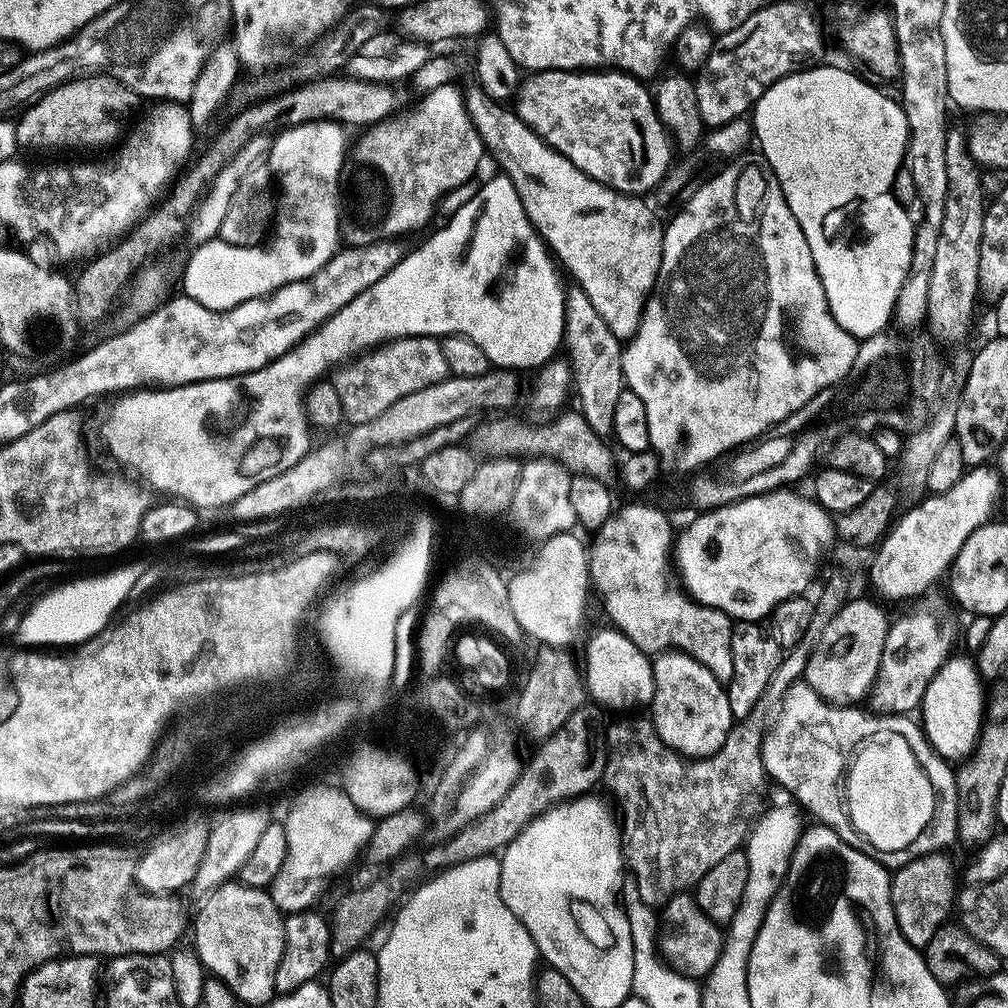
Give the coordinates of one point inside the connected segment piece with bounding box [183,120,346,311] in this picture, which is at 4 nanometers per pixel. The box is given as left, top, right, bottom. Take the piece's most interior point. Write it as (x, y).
(307, 161)

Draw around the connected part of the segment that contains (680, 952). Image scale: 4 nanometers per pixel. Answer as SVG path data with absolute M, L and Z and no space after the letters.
M681 894L675 896L668 904L665 904L658 916L658 951L661 960L674 969L681 972L683 976L693 978L707 977L708 971L716 965L718 958L722 954L725 933L721 925L715 924L713 920L698 906L695 895Z

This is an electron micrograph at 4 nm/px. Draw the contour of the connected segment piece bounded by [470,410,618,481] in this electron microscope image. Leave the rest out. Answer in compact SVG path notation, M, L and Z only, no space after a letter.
M567 410L561 411L559 414L561 416L556 416L553 418L553 420L548 420L545 422L545 424L527 424L524 420L511 420L510 417L508 417L508 414L504 414L504 417L501 418L501 420L488 420L485 422L485 424L477 423L475 427L473 427L472 434L470 437L471 443L476 443L475 451L477 453L485 452L483 455L488 458L495 458L497 456L511 456L513 458L543 458L545 460L552 460L556 461L556 463L560 464L562 467L567 468L568 471L572 474L575 474L577 476L593 476L594 478L598 478L602 481L607 481L609 479L608 475L611 474L612 471L614 473L617 471L618 468L618 460L616 462L615 458L612 457L612 452L610 449L608 449L608 440L605 439L605 437L600 436L597 434L597 432L588 425L586 422L586 418L576 410L573 410L573 412L566 412Z

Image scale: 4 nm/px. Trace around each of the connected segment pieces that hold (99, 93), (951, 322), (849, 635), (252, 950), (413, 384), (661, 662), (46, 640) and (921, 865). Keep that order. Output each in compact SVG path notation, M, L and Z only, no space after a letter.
M112 74L69 80L23 109L24 117L15 121L16 143L28 148L104 148L107 144L115 145L125 131L124 119L132 112L132 100L134 93L131 89Z
M949 131L946 138L946 210L942 214L942 234L938 234L938 251L934 257L934 270L930 274L930 294L928 295L928 318L926 321L927 331L932 331L932 336L940 344L960 344L968 336L968 331L972 328L972 315L976 312L976 302L980 295L978 280L978 256L979 242L982 241L983 220L986 213L986 199L984 200L984 184L980 181L981 169L978 167L976 160L968 152L968 144L963 131Z
M849 599L841 606L840 612L834 614L830 622L826 622L826 630L822 630L816 649L806 662L802 680L808 683L826 704L859 705L871 693L872 684L876 681L878 666L882 662L882 646L886 646L889 623L890 616L874 601Z
M227 882L209 891L207 896L208 901L194 916L194 952L205 969L231 989L241 1005L263 1006L277 995L275 971L284 952L285 917L263 888Z
M404 336L340 364L331 381L338 390L345 421L355 426L378 418L378 414L394 406L398 398L406 398L406 394L414 394L414 390L426 390L426 386L447 380L449 375L446 357L442 354L442 346L437 337Z
M664 650L651 661L654 686L650 719L658 738L685 758L712 756L733 726L728 689L706 666L679 650Z
M134 562L122 568L112 570L102 576L84 576L57 585L52 592L42 597L24 616L20 622L20 636L26 646L48 646L44 644L73 644L84 643L96 635L105 631L116 610L123 604L124 598L128 597L136 589L137 582L146 571L150 569L149 563Z
M943 851L931 852L927 856L914 858L909 864L902 865L891 873L892 905L895 908L896 921L902 934L914 947L923 950L930 938L939 928L949 923L954 910L948 907L948 900L957 903L958 883L956 884L956 868L950 857Z

